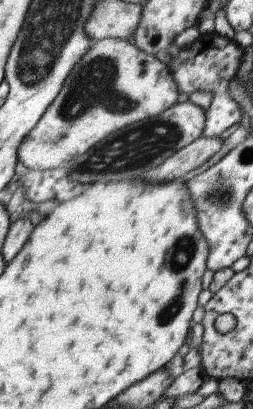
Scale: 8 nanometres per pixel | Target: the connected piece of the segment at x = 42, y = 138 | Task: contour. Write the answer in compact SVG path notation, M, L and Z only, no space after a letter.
M107 37L94 41L91 48L77 62L69 78L65 80L57 98L49 104L39 122L28 132L19 145L18 161L32 171L48 171L67 167L78 156L85 154L101 140L115 134L130 124L152 119L171 108L179 98L177 82L168 64L155 55L147 54L128 42L127 39Z

